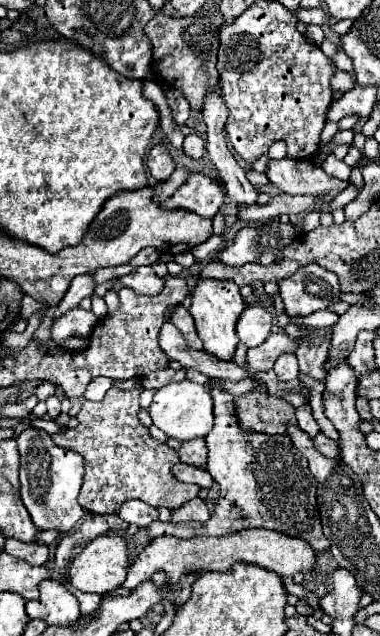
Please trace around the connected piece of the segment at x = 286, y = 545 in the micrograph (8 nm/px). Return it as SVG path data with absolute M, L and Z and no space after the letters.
M245 529L237 533L229 533L223 537L191 537L191 539L175 539L171 535L155 537L153 543L149 543L143 553L137 557L137 561L131 563L127 579L125 579L125 589L135 589L141 581L151 579L151 575L157 569L163 569L167 573L169 583L177 583L181 575L191 573L191 571L229 571L237 561L241 563L251 563L259 565L263 569L275 571L277 575L293 577L295 573L311 573L315 567L315 553L309 547L307 541L303 539L293 539L277 531L269 529Z

